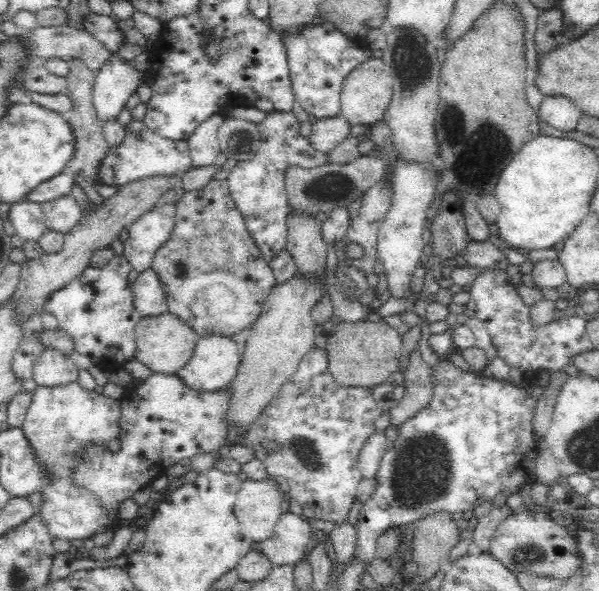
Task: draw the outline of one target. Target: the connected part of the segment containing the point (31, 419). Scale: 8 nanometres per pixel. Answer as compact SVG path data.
M78 382L67 386L46 387L38 386L32 392L32 403L26 412L23 426L20 428L27 438L27 444L31 448L34 460L42 469L44 484L38 489L43 501L37 505L35 521L48 529L52 539L87 539L93 537L97 531L103 531L103 527L109 527L115 523L116 517L102 505L89 488L75 482L75 467L81 461L82 450L85 446L103 446L111 454L120 449L119 435L121 432L122 410L120 400L108 399L95 390L87 390Z

